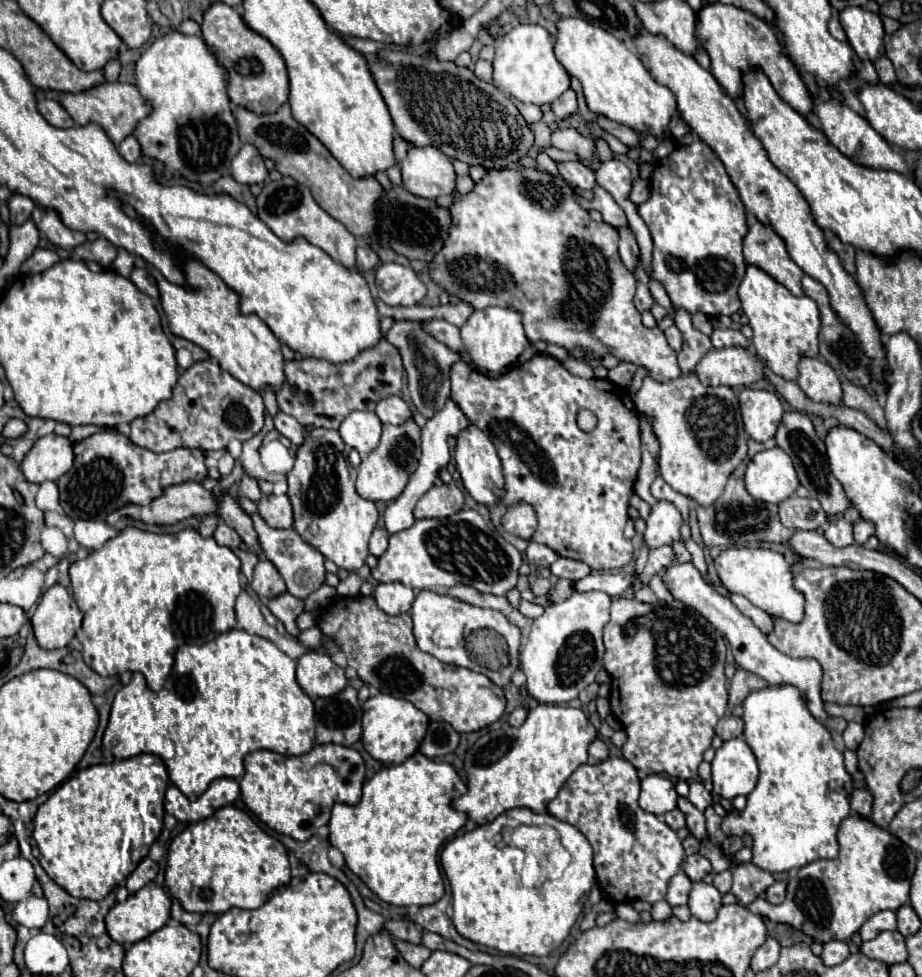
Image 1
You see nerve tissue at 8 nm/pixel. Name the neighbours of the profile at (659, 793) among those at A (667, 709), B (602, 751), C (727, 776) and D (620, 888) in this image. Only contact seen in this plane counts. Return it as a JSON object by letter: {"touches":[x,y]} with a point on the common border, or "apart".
{"A":{"touches":[659,774]},"B":"apart","C":"apart","D":{"touches":[640,806]}}

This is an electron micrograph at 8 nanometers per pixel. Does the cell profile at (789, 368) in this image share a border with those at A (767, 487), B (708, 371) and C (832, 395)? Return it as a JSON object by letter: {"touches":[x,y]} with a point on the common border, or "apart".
{"A":"apart","B":{"touches":[759,357]},"C":{"touches":[799,361]}}

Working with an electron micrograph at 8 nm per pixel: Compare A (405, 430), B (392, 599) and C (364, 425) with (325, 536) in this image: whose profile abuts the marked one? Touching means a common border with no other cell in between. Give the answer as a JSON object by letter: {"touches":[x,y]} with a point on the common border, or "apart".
{"A":{"touches":[358,492]},"B":"apart","C":{"touches":[341,438]}}

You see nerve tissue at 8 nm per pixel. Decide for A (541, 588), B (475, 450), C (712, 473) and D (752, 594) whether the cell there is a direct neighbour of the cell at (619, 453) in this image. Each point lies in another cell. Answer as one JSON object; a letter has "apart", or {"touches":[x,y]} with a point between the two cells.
{"A":"apart","B":{"touches":[498,457]},"C":{"touches":[635,405]},"D":"apart"}

